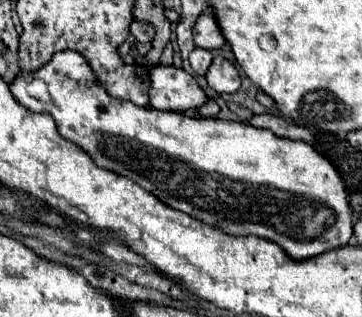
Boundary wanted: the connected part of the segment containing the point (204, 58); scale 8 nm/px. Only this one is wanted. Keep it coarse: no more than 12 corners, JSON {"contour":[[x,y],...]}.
{"contour":[[195,48],[189,62],[195,74],[205,74],[213,54]]}

